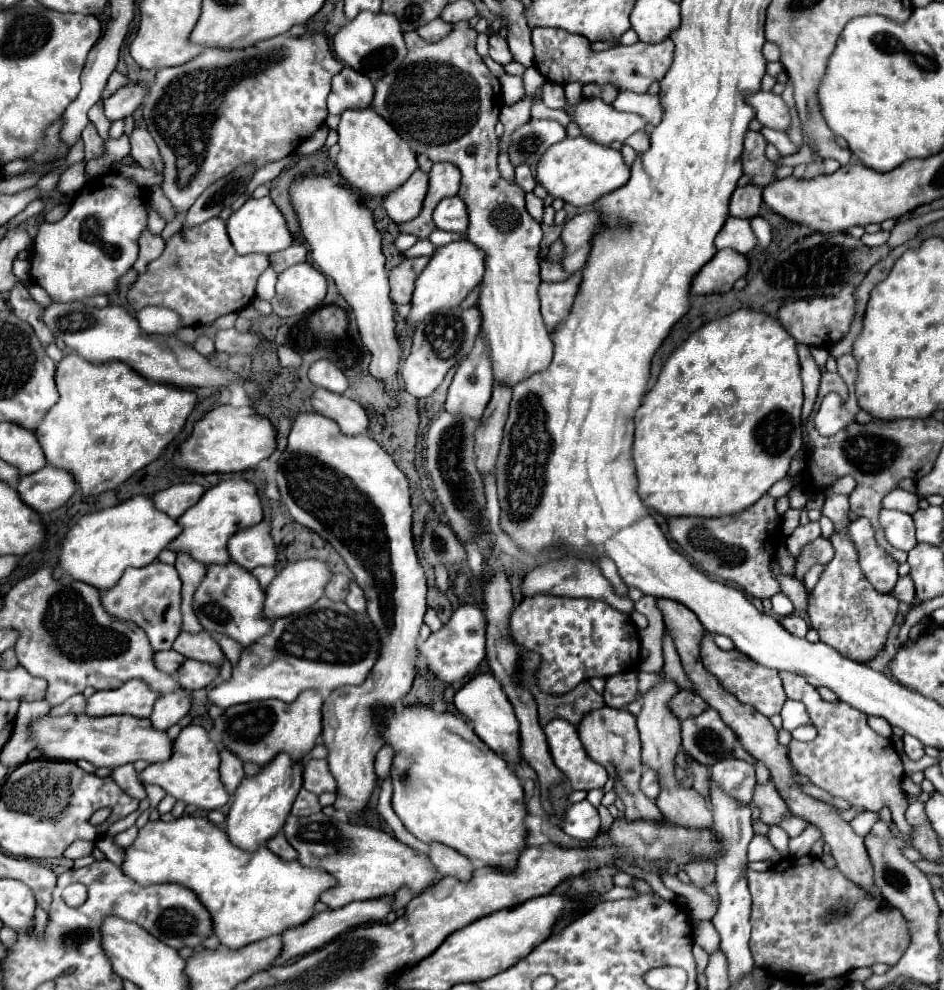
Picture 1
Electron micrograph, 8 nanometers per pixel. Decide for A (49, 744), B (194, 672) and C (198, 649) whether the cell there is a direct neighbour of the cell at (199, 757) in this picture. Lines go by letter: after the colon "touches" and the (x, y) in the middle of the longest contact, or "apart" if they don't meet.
A: touches (168, 758)
B: apart
C: apart

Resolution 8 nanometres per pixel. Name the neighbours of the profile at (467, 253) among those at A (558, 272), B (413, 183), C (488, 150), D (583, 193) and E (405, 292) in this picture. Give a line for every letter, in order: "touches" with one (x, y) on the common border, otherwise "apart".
A: apart
B: apart
C: touches (483, 252)
D: apart
E: touches (415, 279)

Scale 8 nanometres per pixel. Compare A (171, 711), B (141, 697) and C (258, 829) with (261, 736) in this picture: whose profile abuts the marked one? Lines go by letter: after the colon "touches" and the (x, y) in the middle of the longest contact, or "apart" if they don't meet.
A: apart
B: apart
C: touches (287, 754)

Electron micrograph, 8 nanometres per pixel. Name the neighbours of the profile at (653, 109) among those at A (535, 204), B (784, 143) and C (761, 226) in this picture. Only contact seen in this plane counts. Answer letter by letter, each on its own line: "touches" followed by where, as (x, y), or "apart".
A: apart
B: apart
C: apart

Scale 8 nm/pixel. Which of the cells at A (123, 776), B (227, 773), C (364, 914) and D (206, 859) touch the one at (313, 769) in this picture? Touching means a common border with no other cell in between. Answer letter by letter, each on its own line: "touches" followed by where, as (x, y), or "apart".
A: apart
B: apart
C: apart
D: apart

